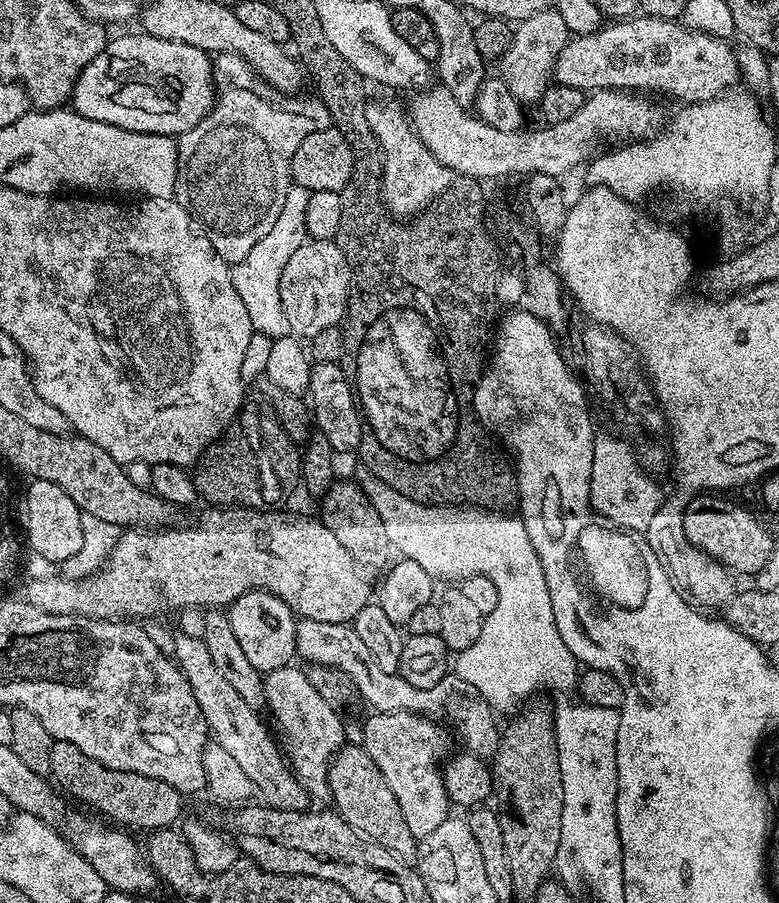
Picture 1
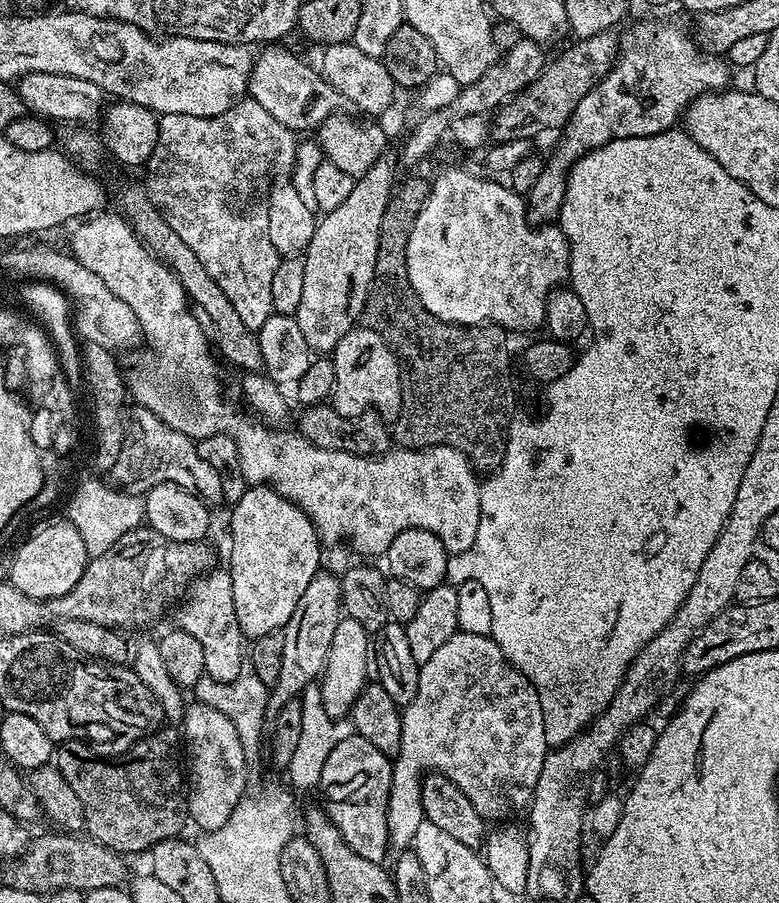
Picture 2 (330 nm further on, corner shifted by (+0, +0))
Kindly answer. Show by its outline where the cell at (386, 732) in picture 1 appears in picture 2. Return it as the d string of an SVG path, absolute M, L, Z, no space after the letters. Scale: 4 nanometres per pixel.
M355 734L341 735L340 740L330 750L330 758L322 766L318 792L324 795L322 807L340 834L346 846L370 862L381 863L384 854L390 850L386 806L392 785L393 761L382 754L366 738Z

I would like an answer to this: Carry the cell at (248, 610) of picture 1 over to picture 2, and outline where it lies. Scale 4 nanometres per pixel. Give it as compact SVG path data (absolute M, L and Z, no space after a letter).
M270 486L245 487L242 498L238 498L238 502L231 505L230 511L232 511L232 549L228 552L226 570L232 575L234 614L238 618L240 631L248 638L280 632L290 622L294 606L298 606L298 598L302 598L302 593L310 584L310 578L321 571L320 535L316 532L312 520L298 505L278 494Z

